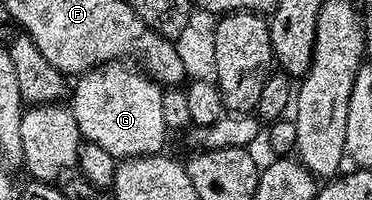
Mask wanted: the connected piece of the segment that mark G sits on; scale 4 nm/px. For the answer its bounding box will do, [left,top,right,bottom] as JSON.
[69,62,169,161]

